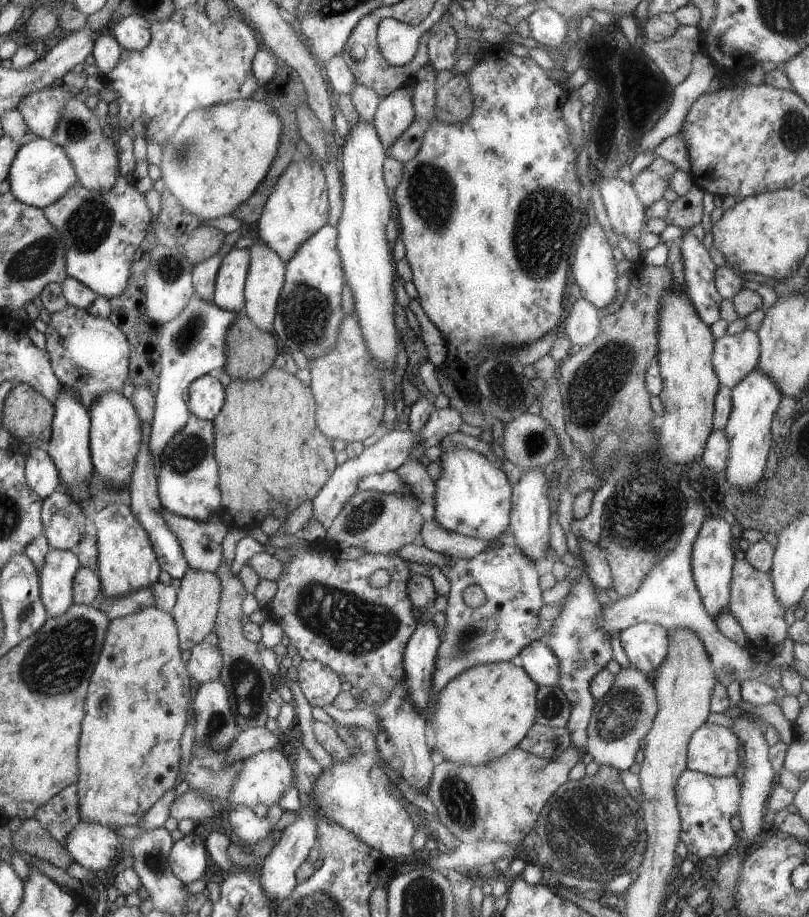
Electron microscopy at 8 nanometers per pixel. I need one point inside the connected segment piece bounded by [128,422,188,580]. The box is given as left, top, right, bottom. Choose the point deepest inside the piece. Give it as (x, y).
(144, 502)

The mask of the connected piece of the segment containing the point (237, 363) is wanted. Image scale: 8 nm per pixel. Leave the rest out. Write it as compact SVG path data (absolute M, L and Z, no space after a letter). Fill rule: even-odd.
M243 312L230 322L224 340L226 361L221 367L241 382L258 379L277 356L275 336L258 329Z

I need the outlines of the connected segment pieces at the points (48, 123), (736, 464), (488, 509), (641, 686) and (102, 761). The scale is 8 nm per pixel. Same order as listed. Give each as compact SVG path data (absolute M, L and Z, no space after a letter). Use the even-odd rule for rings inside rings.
M63 86L45 88L25 95L16 106L22 114L27 128L42 139L53 136L64 104L76 94L75 90Z
M757 368L748 372L731 389L730 415L723 428L728 442L728 457L724 468L726 487L735 487L745 492L762 478L767 450L771 446L770 422L781 397L775 383Z
M467 449L442 451L441 476L433 482L434 517L445 531L480 538L486 541L499 536L508 528L510 519L509 485L503 471L492 466L480 453Z
M635 667L620 668L614 674L613 684L609 692L605 693L596 703L588 720L587 740L585 744L587 759L593 760L598 766L605 765L620 771L627 771L633 764L635 752L639 749L639 742L645 738L656 715L658 704L654 686L648 678Z
M147 607L130 615L115 617L108 622L106 633L100 648L99 660L95 664L95 670L91 674L91 682L87 688L87 696L85 696L85 716L83 722L80 722L80 733L78 738L77 749L77 780L76 797L78 806L78 815L81 821L91 821L96 825L103 825L117 830L121 826L133 826L137 824L140 818L145 814L148 808L160 797L174 788L175 779L179 774L179 739L183 728L185 728L188 712L189 712L189 678L185 670L185 665L181 662L181 650L178 647L178 636L173 617L157 607Z

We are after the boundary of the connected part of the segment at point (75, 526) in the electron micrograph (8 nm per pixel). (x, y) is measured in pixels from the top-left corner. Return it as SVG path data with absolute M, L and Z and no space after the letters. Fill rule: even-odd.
M61 491L42 499L42 534L51 549L73 550L81 535L90 529L82 508Z

